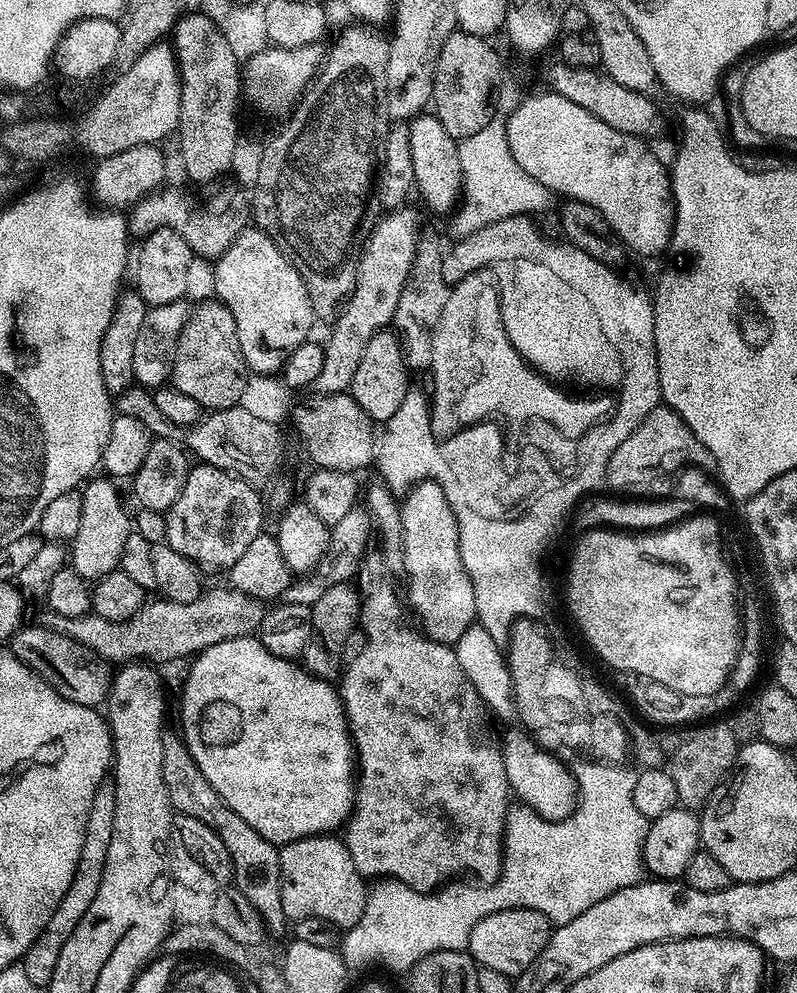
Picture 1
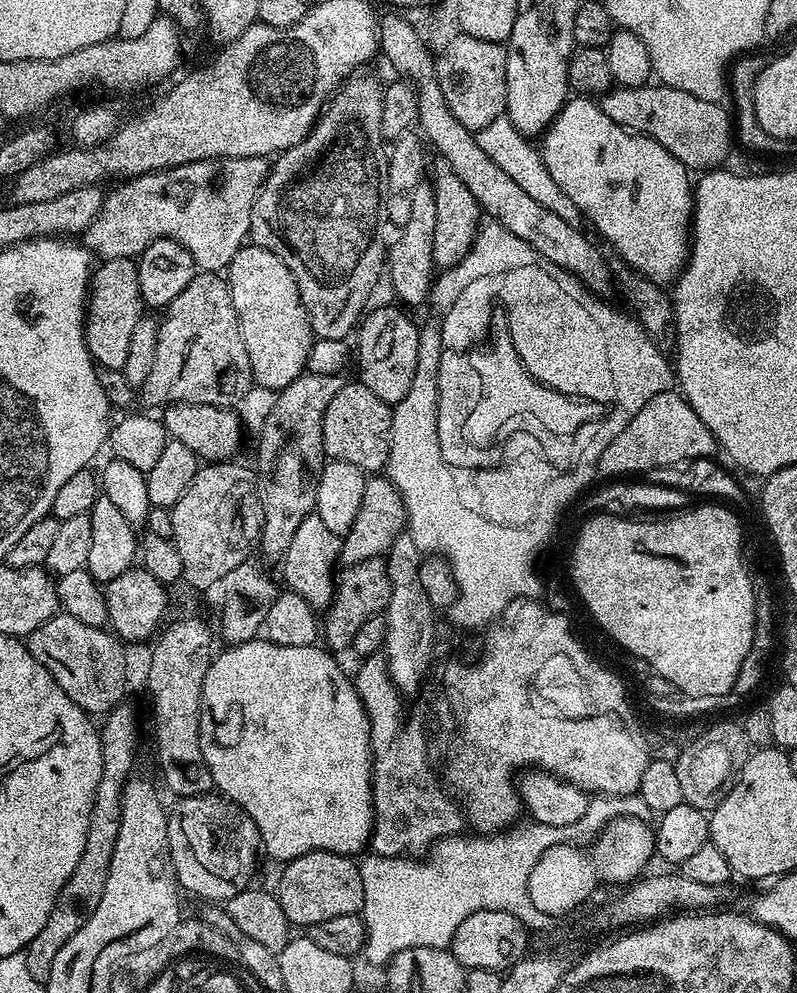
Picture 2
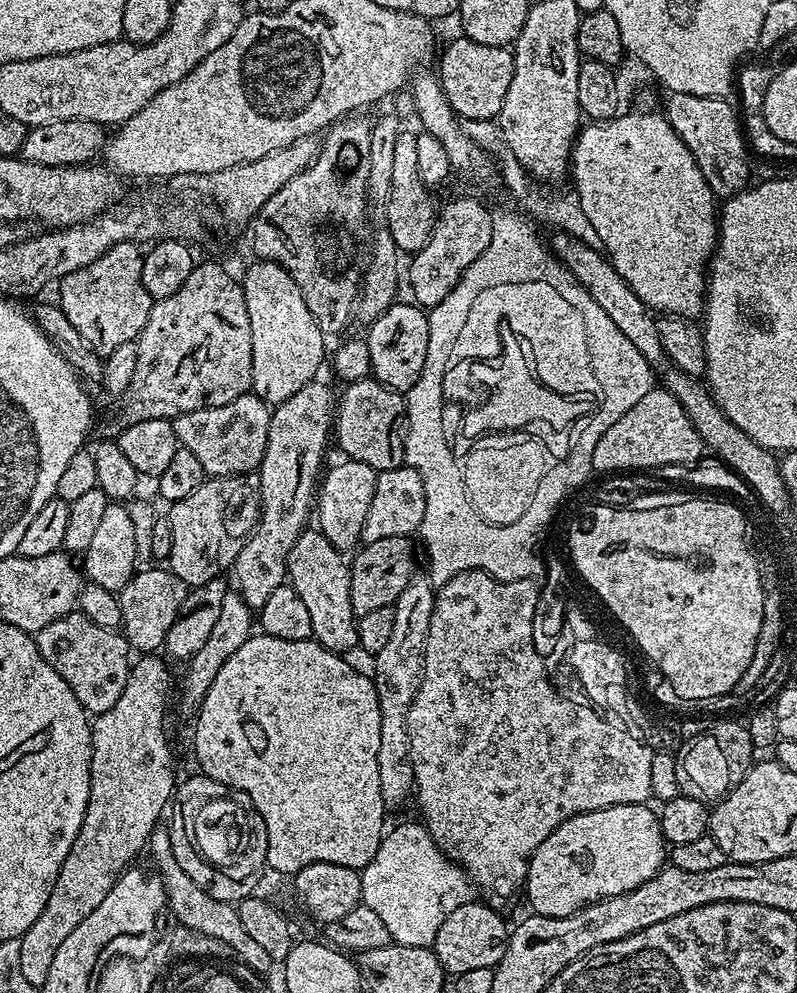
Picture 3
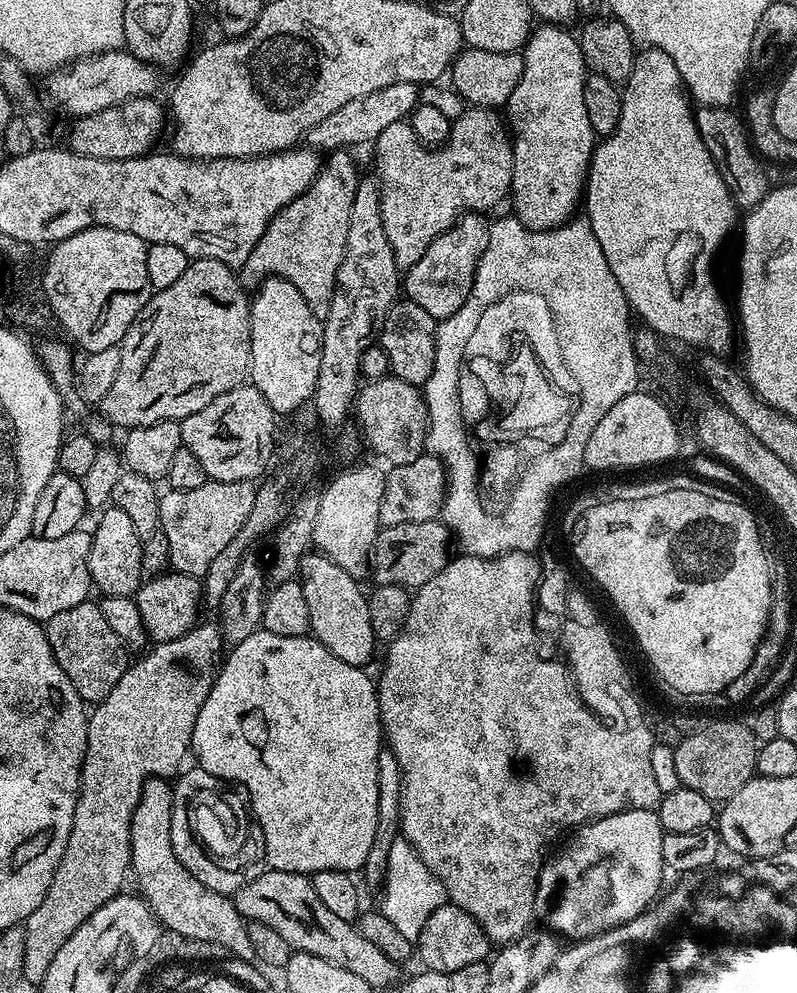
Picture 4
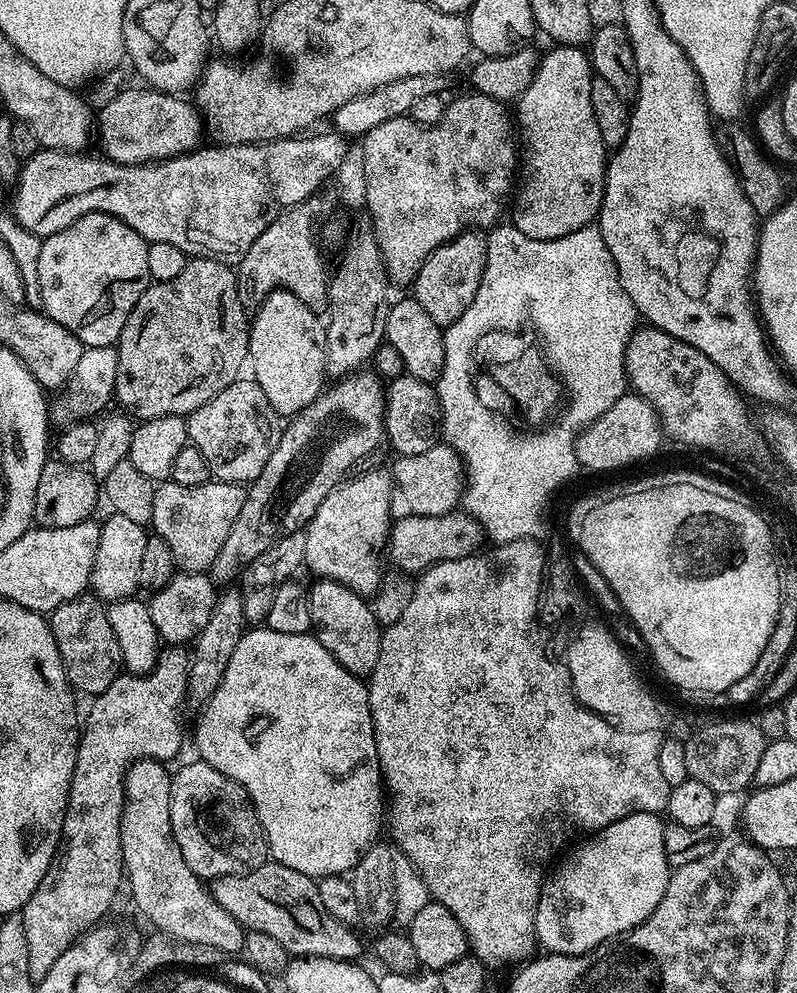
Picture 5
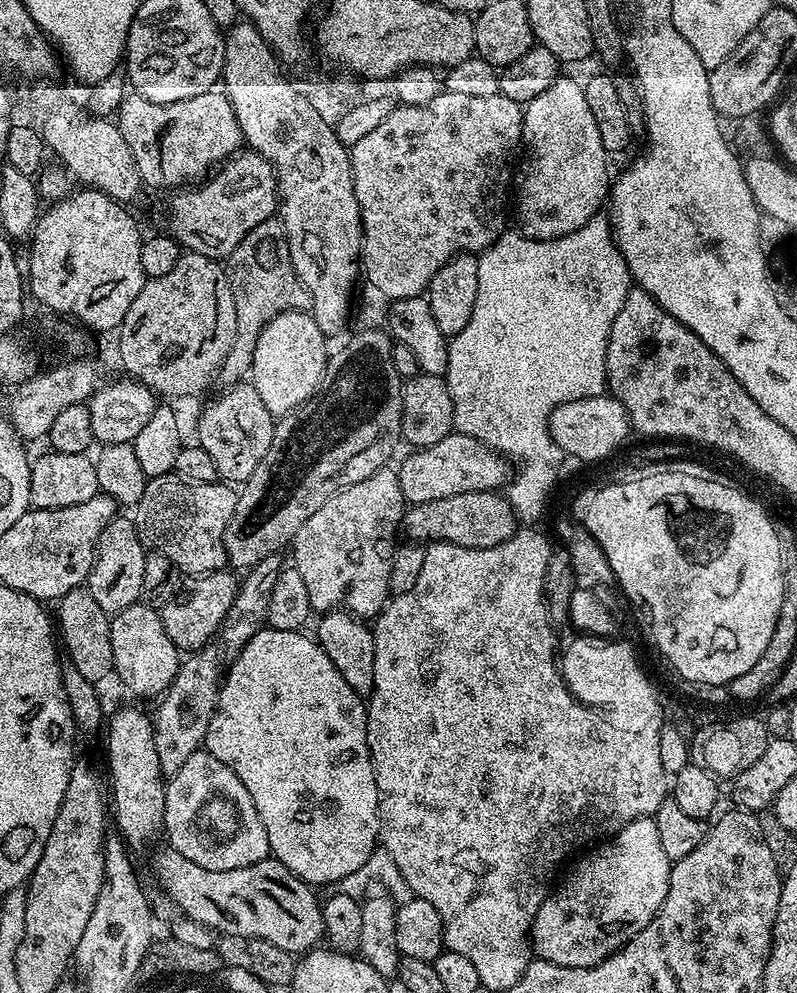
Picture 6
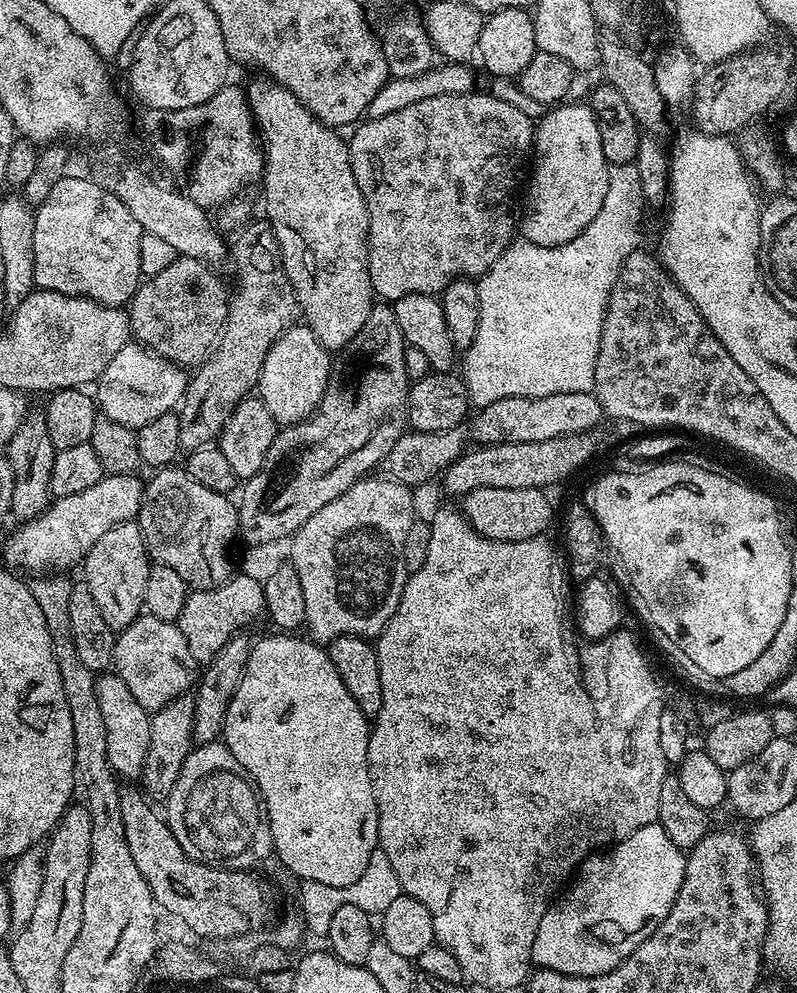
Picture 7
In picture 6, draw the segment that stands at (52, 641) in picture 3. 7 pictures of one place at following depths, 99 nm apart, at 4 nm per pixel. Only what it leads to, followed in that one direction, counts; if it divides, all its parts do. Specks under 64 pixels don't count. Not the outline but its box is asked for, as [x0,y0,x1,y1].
[54,586,114,682]

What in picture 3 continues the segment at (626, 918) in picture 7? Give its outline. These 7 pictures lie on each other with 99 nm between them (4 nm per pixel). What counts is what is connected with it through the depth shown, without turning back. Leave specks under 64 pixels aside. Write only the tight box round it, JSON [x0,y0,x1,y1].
[526,804,666,918]

